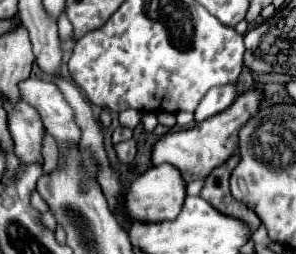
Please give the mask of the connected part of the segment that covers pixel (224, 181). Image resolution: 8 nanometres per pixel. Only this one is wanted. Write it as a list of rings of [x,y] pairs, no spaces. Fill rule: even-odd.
[[[237,155],[229,157],[221,167],[211,171],[211,175],[205,179],[205,185],[201,189],[201,197],[207,203],[211,203],[219,213],[243,221],[247,225],[249,233],[255,233],[259,229],[259,225],[261,225],[259,217],[251,209],[243,207],[243,203],[235,203],[235,199],[231,199],[229,175],[231,175],[235,163],[239,163]]]

